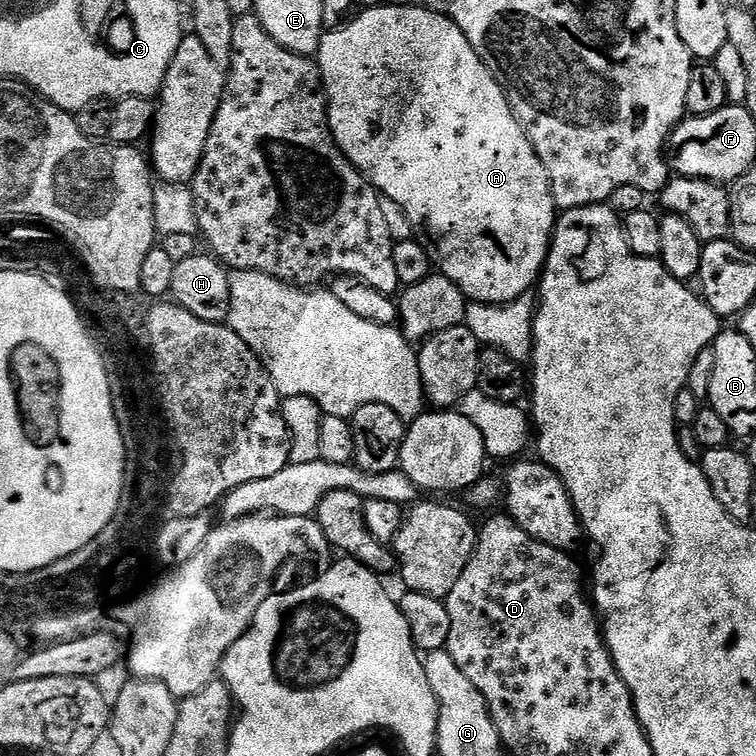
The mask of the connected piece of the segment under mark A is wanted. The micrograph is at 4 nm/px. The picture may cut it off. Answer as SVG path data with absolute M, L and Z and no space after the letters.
M369 8L361 11L344 27L325 31L320 38L318 67L328 105L328 128L336 139L336 145L383 199L398 202L406 218L410 218L413 229L424 228L425 234L432 239L430 248L439 275L450 278L450 282L454 282L469 301L478 304L509 304L522 294L532 292L548 261L548 248L552 244L552 234L558 219L550 178L546 174L546 166L542 166L534 146L530 146L518 118L508 104L508 93L503 83L485 66L460 27L449 16L431 12L428 8Z

